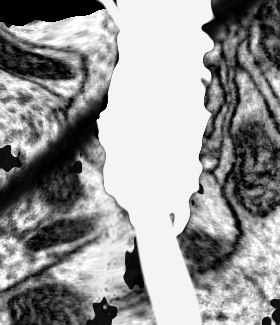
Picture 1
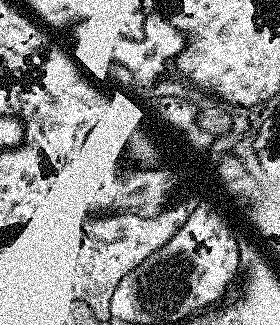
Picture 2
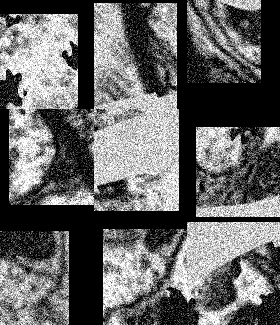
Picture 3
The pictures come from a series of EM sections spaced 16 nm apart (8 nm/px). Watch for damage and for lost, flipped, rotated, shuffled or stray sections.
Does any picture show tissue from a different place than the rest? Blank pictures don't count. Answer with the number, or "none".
none

